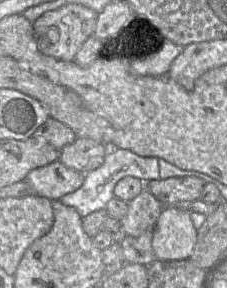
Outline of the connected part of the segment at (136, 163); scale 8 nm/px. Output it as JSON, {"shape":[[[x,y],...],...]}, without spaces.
{"shape":[[[109,147],[103,164],[95,170],[85,173],[82,186],[76,191],[64,195],[59,200],[64,205],[73,207],[84,218],[94,211],[106,209],[107,203],[115,197],[113,190],[116,183],[123,177],[136,177],[144,183],[160,179],[158,160],[157,157],[139,156],[127,149]]]}

